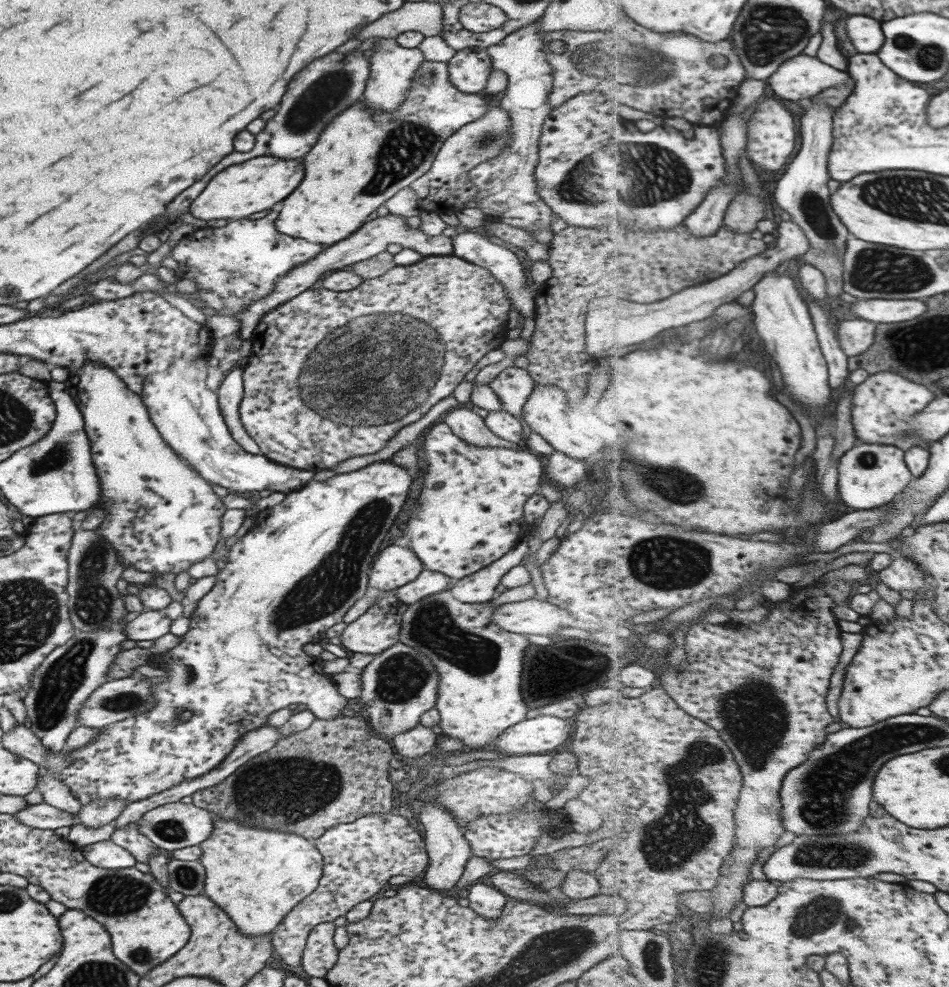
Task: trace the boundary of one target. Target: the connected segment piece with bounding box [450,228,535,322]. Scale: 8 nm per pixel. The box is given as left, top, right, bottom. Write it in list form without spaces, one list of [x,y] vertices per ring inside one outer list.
[[[461,229],[456,234],[450,236],[452,242],[452,256],[462,258],[465,262],[470,262],[472,265],[483,267],[488,270],[493,277],[495,277],[501,286],[506,290],[508,301],[511,308],[514,307],[517,310],[519,321],[522,322],[527,317],[532,317],[534,320],[534,296],[535,291],[529,290],[528,285],[525,283],[525,274],[523,268],[517,259],[517,256],[504,248],[504,245],[491,243],[487,239],[487,233],[484,233],[481,229],[475,229],[473,232],[471,229]]]

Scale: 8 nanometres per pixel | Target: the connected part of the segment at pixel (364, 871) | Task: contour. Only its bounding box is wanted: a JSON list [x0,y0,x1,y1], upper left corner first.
[270,813,428,967]

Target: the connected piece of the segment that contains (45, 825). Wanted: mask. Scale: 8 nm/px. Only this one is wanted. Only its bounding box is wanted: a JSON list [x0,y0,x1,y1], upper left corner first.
[13,803,76,830]

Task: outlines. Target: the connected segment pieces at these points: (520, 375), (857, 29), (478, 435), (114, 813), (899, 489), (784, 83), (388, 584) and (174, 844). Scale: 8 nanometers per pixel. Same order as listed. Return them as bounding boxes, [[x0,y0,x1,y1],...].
[[488,366,534,418],[845,15,886,54],[440,405,523,449],[77,799,126,828],[839,444,914,510],[767,54,851,102],[368,545,424,591],[136,801,213,854]]

